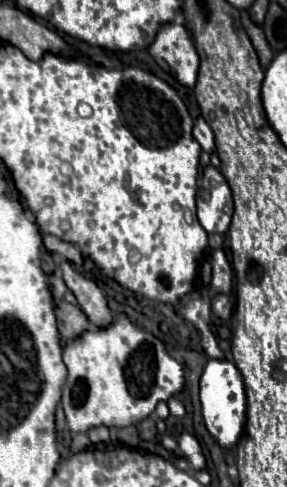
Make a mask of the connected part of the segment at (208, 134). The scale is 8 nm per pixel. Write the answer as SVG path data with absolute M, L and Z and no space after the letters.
M202 116L196 118L194 128L192 128L192 134L194 134L196 142L198 142L206 152L214 152L214 134L212 134L210 126L202 120Z

